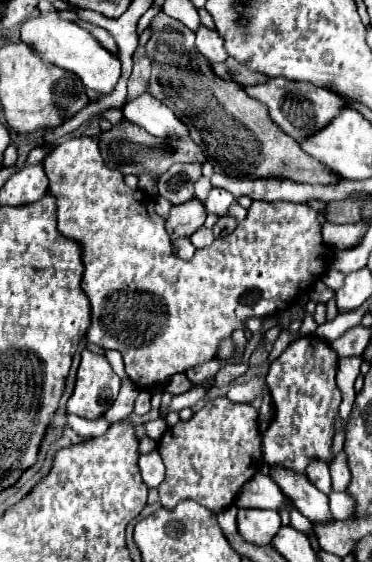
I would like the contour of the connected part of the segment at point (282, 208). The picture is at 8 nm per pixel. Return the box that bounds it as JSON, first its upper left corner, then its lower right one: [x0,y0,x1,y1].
[44,137,332,389]

